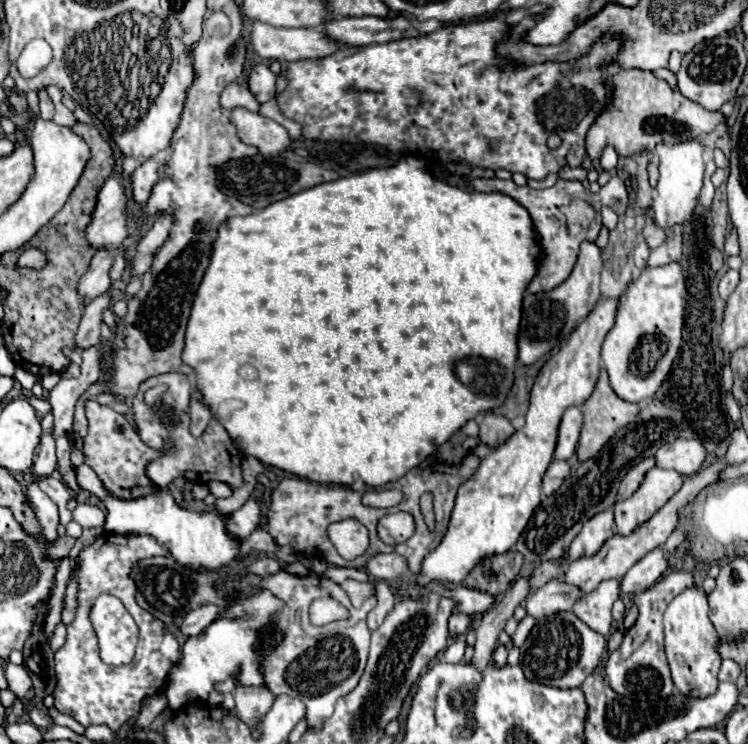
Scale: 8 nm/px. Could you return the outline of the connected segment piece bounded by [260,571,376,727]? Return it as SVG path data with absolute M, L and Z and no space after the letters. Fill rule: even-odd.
M286 571L264 577L260 581L260 587L270 589L278 599L286 603L286 607L280 611L280 629L284 631L284 639L278 647L268 649L264 659L266 687L274 695L288 693L304 701L308 725L320 727L322 721L332 715L336 701L348 695L364 673L370 647L366 615L372 607L376 607L376 595L370 595L360 609L354 609L350 605L348 593L332 579L324 575L292 575ZM324 595L336 599L338 603L344 603L344 607L348 607L350 611L350 617L344 621L328 623L324 627L312 627L304 617L308 615L310 603Z

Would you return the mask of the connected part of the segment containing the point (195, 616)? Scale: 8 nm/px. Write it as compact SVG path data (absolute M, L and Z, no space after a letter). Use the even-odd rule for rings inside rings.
M204 605L204 607L198 607L194 611L190 611L184 621L180 623L180 633L182 635L198 635L204 627L208 627L218 615L218 607L216 605Z

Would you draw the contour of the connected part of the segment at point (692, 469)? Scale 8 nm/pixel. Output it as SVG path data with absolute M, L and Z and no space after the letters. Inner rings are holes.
M676 439L674 443L666 443L656 453L658 467L672 469L682 477L694 475L704 467L706 449L698 439Z

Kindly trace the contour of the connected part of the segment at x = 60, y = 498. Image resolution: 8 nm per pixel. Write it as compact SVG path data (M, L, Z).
M48 475L48 479L36 479L38 487L60 507L60 511L66 511L66 501L70 499L70 489L66 489L66 485L54 477L54 475Z

